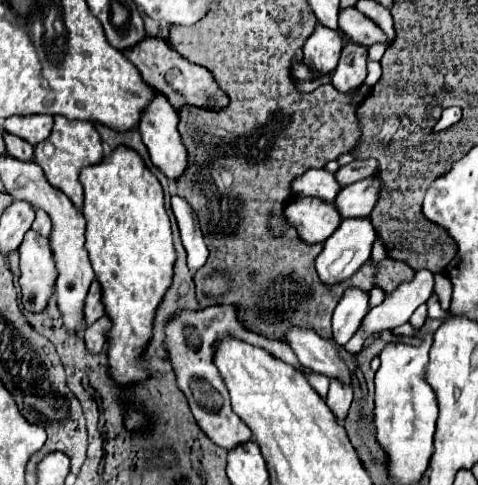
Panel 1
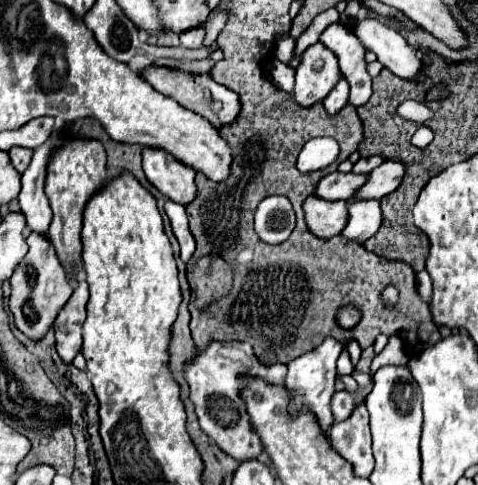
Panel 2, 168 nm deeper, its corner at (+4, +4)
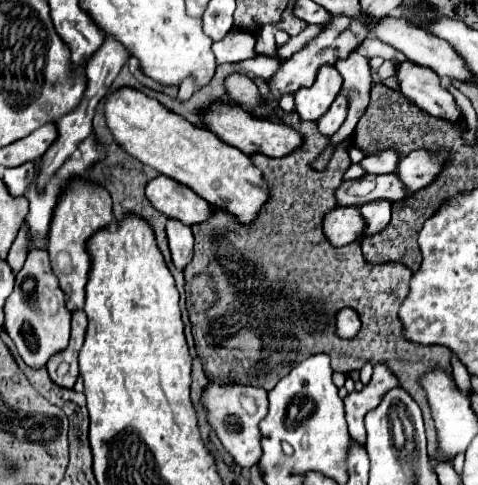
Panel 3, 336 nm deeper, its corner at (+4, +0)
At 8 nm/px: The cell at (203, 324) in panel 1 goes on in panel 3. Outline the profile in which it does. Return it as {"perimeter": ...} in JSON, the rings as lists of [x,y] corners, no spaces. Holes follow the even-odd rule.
{"perimeter":[[[209,383],[201,393],[201,403],[207,411],[207,419],[211,429],[217,433],[219,441],[227,449],[227,453],[235,459],[239,467],[253,467],[259,463],[263,449],[261,449],[261,431],[259,421],[267,415],[269,407],[269,391],[263,387],[249,387],[241,383]]]}

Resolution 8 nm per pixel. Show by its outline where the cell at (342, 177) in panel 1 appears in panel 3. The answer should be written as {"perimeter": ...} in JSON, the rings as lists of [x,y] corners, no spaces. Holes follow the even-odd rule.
{"perimeter":[[[387,149],[387,151],[381,151],[381,153],[375,153],[375,155],[369,155],[365,157],[359,165],[367,171],[367,173],[395,173],[395,167],[399,163],[399,157],[395,155],[395,151]]]}

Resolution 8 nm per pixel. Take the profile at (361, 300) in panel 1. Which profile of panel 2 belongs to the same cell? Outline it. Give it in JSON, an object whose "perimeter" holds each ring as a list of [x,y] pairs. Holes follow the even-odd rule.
{"perimeter":[[[327,337],[317,349],[293,359],[287,365],[287,375],[285,375],[285,389],[291,393],[289,405],[287,405],[287,413],[291,417],[303,413],[303,411],[311,411],[319,423],[319,429],[323,431],[323,435],[327,435],[329,427],[333,425],[333,413],[331,413],[331,399],[335,395],[335,361],[341,353],[341,343],[335,341],[333,337]]]}

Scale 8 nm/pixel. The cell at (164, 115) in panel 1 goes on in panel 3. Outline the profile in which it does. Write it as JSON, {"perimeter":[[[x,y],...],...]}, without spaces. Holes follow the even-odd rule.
{"perimeter":[[[157,175],[151,179],[145,187],[145,193],[155,209],[187,225],[203,223],[203,219],[209,215],[209,205],[203,197],[195,195],[195,191],[191,191],[187,185],[181,185],[167,175]]]}

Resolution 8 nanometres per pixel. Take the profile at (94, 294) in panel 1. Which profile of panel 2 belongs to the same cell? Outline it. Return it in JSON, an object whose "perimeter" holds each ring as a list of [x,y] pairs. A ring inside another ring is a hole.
{"perimeter":[[[79,277],[79,283],[69,299],[69,303],[63,307],[59,317],[55,319],[55,347],[57,355],[63,359],[63,363],[71,363],[75,355],[81,351],[81,327],[85,321],[85,305],[89,299],[89,287],[83,277]]]}

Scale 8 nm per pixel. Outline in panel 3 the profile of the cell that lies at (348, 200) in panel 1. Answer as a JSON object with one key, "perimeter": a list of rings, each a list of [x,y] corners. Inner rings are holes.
{"perimeter":[[[411,151],[407,157],[399,161],[397,177],[403,179],[405,189],[417,191],[433,181],[433,177],[441,171],[447,155],[433,155],[429,151]]]}

